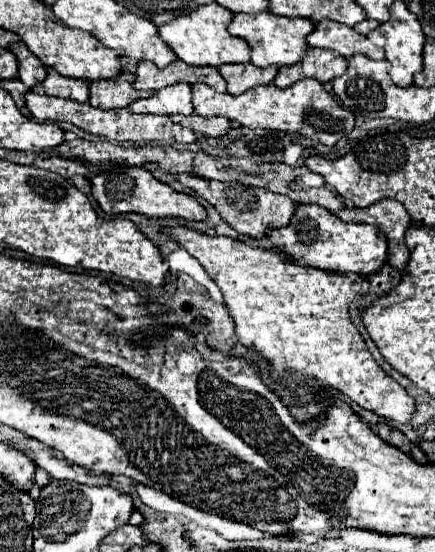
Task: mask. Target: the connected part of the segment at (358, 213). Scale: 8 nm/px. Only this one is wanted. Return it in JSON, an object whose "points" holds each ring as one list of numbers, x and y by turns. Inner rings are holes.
{"points":[[383,199,365,209,345,207,337,211,337,215,347,223,377,225,389,241,389,265,399,271,407,265,409,249,405,245,405,231,411,227,411,217,399,201]]}

